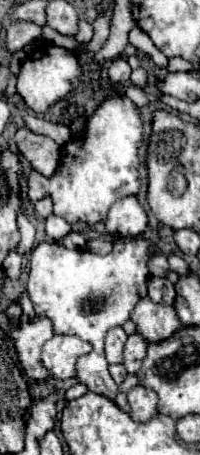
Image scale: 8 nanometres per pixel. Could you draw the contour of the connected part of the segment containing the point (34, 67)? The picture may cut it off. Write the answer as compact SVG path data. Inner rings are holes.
M52 45L52 49L46 49L46 51L36 49L22 63L22 69L18 73L18 95L26 101L28 107L42 113L50 105L66 99L66 95L72 91L74 81L78 79L78 73L80 73L80 63L72 51L66 51L66 49L56 47L56 45Z

